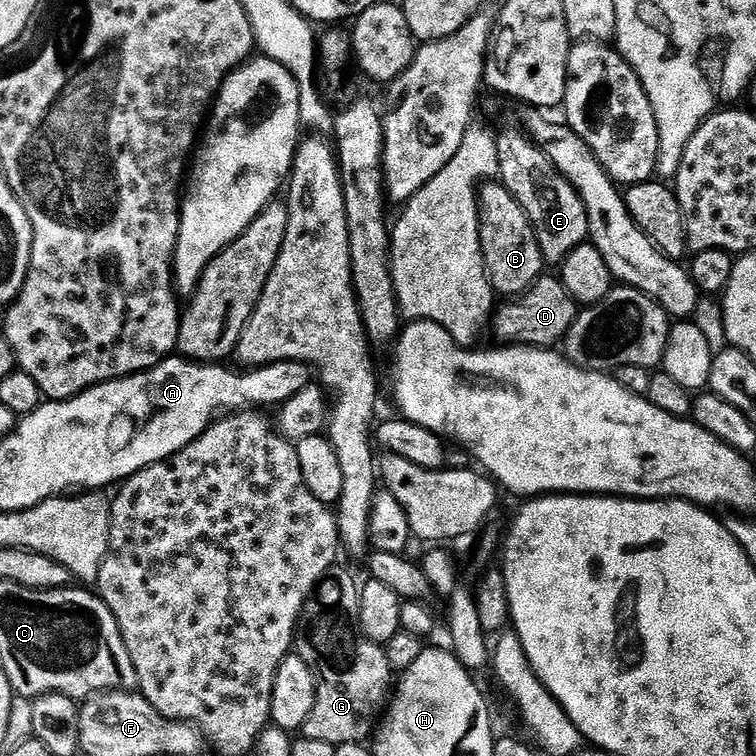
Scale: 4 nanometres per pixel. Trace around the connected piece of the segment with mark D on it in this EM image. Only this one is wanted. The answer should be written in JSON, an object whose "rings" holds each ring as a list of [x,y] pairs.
{"rings":[[[545,274],[524,293],[504,302],[495,309],[490,328],[496,331],[497,341],[508,346],[531,346],[552,348],[567,336],[570,326],[578,315],[578,305],[564,288],[564,283],[555,275]]]}

